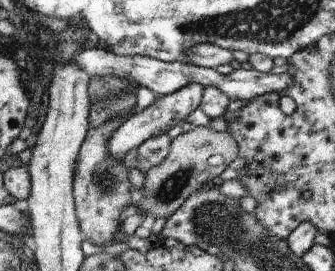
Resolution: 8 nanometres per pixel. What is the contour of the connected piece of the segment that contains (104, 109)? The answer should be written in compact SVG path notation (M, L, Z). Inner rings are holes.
M126 93L122 97L94 103L89 110L90 125L78 155L73 191L81 233L84 239L94 246L111 245L122 236L120 215L122 209L130 204L134 187L128 178L129 169L124 167L123 161L116 161L112 159L112 155L108 155L108 139L118 129L118 125L122 125L126 120L124 115L132 116L136 101L135 93Z

